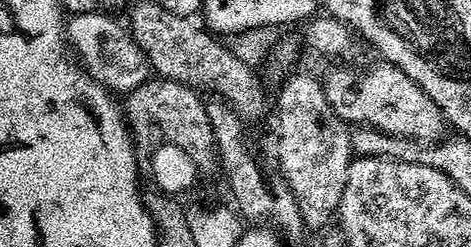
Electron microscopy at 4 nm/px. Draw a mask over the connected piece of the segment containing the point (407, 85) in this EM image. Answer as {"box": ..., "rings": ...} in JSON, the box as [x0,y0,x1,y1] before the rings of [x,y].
{"box":[321,63,448,143],"rings":[[[377,63],[367,73],[349,73],[334,69],[321,82],[334,115],[351,126],[371,125],[381,133],[406,137],[409,141],[437,143],[443,140],[448,122],[440,107],[404,71],[389,63]]]}

